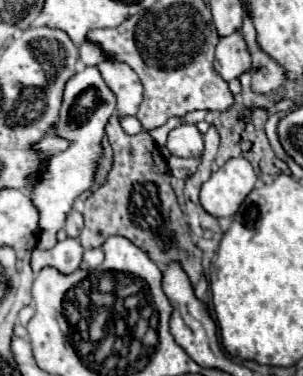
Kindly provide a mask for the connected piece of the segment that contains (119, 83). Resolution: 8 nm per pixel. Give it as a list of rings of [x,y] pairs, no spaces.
[[[102,61],[98,65],[106,85],[118,97],[118,117],[136,115],[138,105],[142,103],[142,83],[138,75],[130,69],[130,65],[122,65],[122,61]]]

